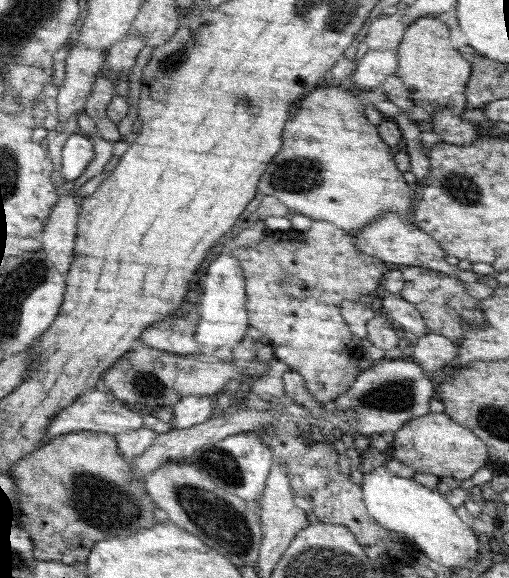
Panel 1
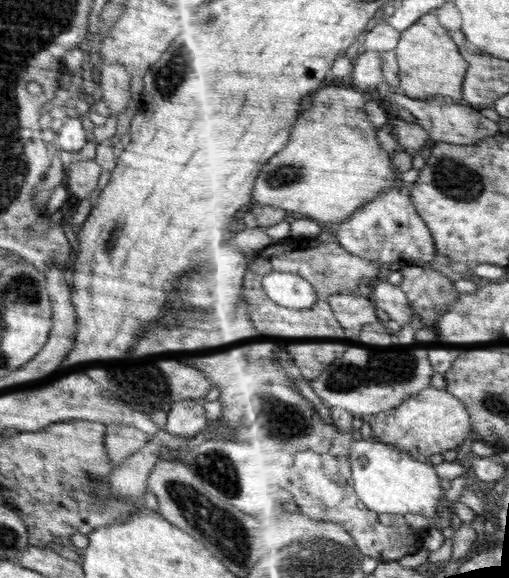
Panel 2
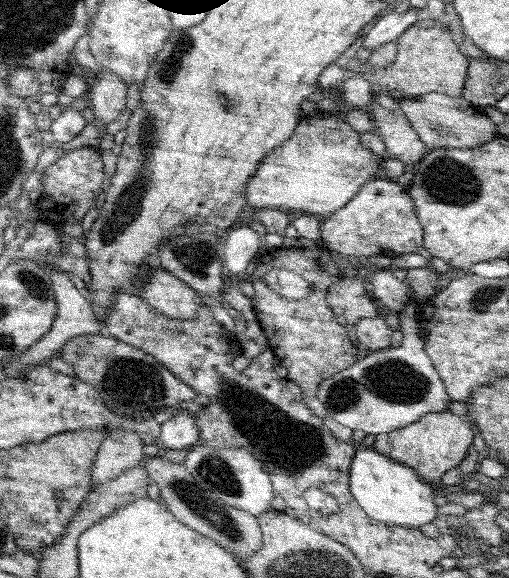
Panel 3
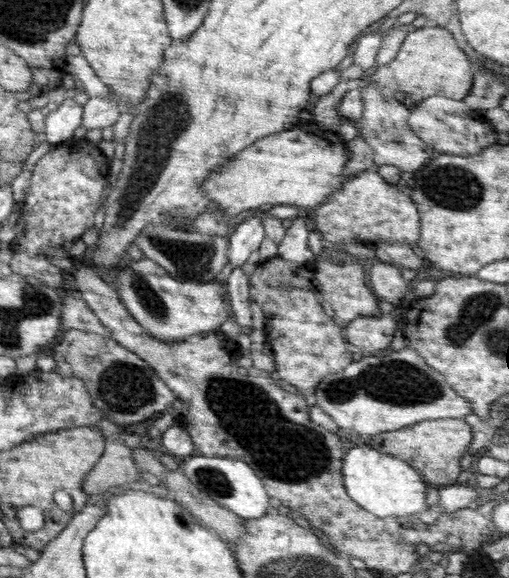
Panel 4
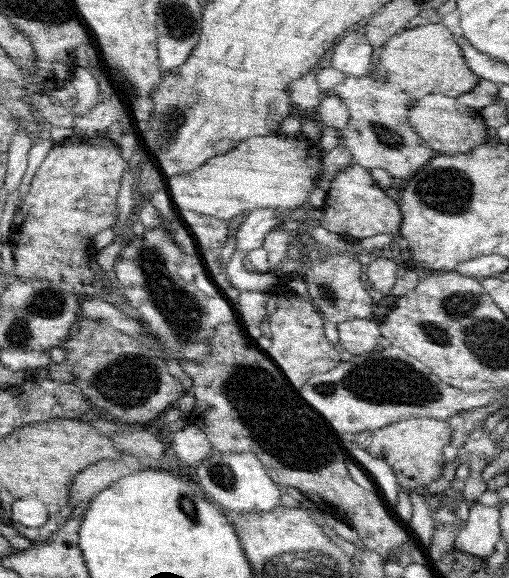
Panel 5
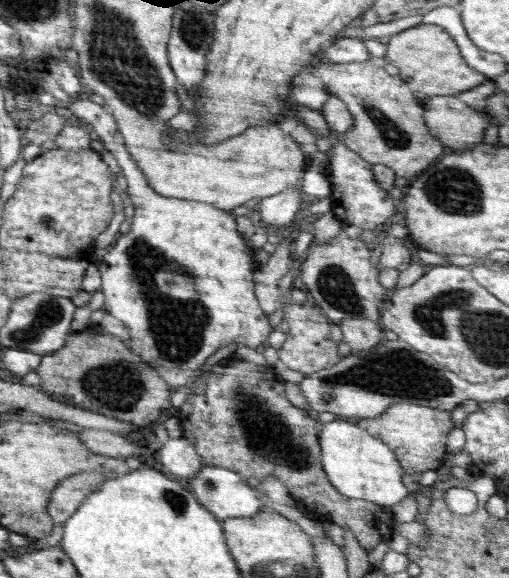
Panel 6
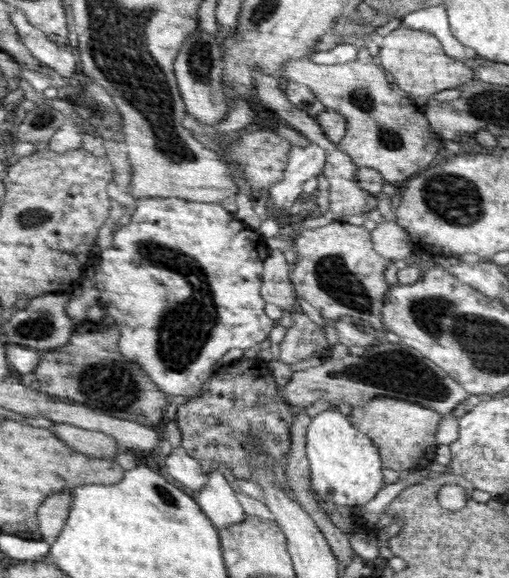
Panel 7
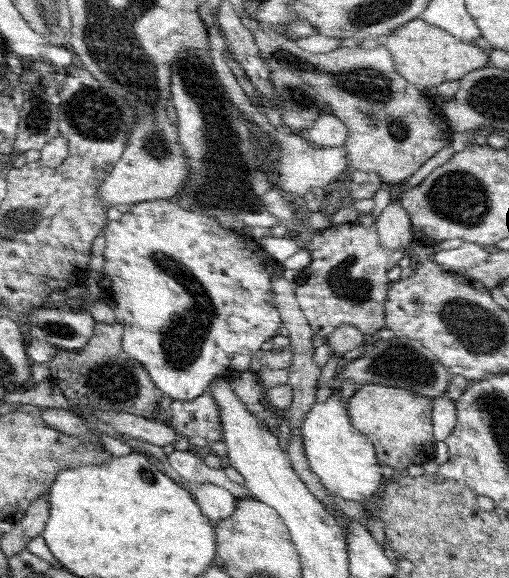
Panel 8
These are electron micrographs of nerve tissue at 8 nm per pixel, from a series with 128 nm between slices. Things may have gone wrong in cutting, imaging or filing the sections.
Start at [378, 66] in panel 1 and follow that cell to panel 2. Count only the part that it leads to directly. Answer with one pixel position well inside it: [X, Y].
[367, 72]

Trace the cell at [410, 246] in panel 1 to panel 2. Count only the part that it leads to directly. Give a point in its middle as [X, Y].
[386, 230]

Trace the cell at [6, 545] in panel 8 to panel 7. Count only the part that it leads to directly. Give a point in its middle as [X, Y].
[53, 517]

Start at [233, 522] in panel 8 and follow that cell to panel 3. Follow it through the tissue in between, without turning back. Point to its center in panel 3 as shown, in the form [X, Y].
[309, 577]

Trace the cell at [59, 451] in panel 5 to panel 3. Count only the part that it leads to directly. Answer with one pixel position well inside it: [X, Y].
[20, 485]

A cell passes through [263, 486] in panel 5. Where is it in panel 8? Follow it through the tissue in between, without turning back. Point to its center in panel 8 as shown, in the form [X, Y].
[217, 503]

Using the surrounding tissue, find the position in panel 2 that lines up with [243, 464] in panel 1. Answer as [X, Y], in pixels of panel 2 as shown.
[243, 466]

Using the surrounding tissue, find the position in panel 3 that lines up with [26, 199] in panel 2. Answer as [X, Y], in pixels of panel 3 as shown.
[25, 194]

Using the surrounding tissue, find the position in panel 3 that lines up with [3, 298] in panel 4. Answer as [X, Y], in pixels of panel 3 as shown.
[5, 297]

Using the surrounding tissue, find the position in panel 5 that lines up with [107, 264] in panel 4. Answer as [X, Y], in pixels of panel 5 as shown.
[119, 254]

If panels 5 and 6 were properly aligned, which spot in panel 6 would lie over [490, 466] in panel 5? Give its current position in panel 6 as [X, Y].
[500, 460]

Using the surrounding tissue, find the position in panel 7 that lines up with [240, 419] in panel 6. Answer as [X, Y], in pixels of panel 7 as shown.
[239, 419]

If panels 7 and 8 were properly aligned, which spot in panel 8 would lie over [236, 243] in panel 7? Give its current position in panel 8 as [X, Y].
[228, 251]

